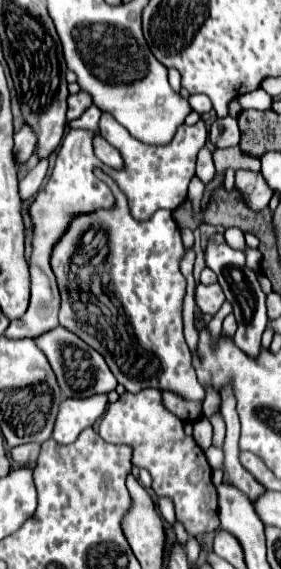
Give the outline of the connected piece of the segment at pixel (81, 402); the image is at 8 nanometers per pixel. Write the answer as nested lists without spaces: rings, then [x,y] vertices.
[[[104,394],[62,400],[52,438],[60,444],[72,444],[84,428],[90,428],[104,414],[106,406],[108,398]]]

